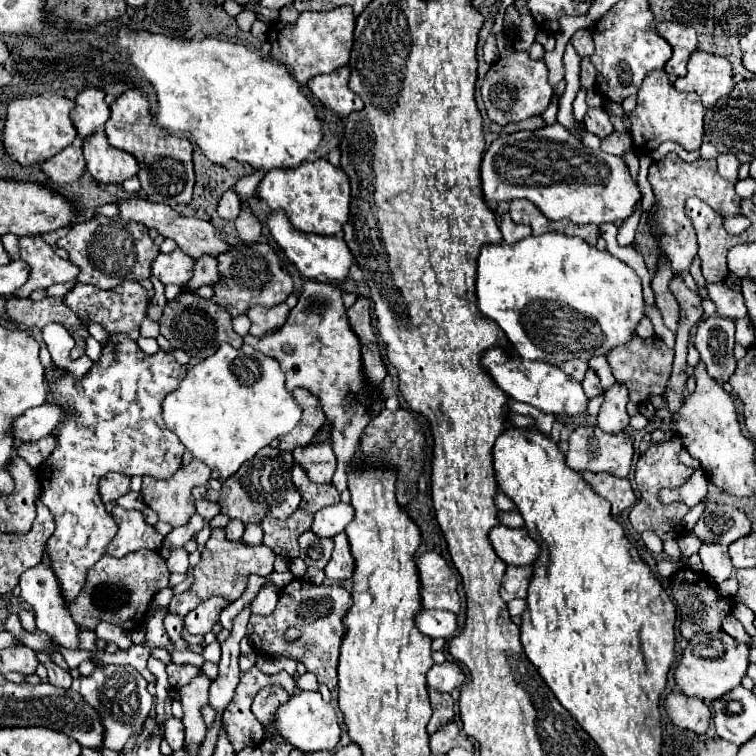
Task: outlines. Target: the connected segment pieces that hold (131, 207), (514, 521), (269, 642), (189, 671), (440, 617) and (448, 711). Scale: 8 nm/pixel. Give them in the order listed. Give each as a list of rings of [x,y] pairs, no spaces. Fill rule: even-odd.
[[[129,197],[129,199],[121,199],[115,203],[119,209],[119,217],[129,219],[129,221],[137,221],[137,223],[145,223],[149,229],[157,229],[159,235],[163,237],[171,237],[177,241],[177,245],[191,255],[193,259],[199,259],[203,253],[209,253],[213,257],[217,257],[219,253],[227,251],[229,245],[217,237],[217,229],[203,221],[203,219],[191,219],[191,217],[183,217],[179,215],[175,209],[171,209],[169,205],[161,205],[161,203],[153,203],[149,199],[139,199],[139,197]]]
[[[509,511],[509,513],[503,513],[499,519],[501,519],[501,523],[503,523],[505,527],[513,527],[513,529],[517,529],[517,527],[525,527],[525,525],[523,525],[525,521],[521,519],[521,515],[519,515],[517,511]]]
[[[293,579],[281,589],[279,603],[271,615],[251,615],[247,635],[253,647],[265,655],[283,653],[301,659],[307,671],[315,673],[319,683],[325,683],[333,691],[337,687],[337,659],[343,637],[343,617],[347,615],[351,603],[351,593],[341,585],[315,585],[307,579]],[[289,627],[297,627],[301,637],[287,641],[285,631]]]
[[[167,665],[167,675],[169,675],[169,683],[173,689],[181,689],[185,687],[187,683],[191,683],[195,679],[195,675],[199,673],[199,667],[195,665]]]
[[[423,609],[415,621],[417,621],[419,631],[429,635],[431,639],[437,639],[437,637],[453,639],[453,635],[459,633],[457,615],[451,611],[427,611],[427,609]]]
[[[433,689],[429,691],[429,699],[431,699],[431,707],[433,707],[433,717],[427,725],[427,731],[431,735],[439,727],[443,727],[455,719],[455,703],[453,703],[453,697],[449,693],[439,693]]]

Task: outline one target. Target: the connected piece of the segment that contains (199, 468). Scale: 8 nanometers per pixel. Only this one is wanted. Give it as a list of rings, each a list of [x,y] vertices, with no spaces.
[[[193,459],[189,465],[181,465],[181,469],[171,477],[171,479],[153,479],[153,477],[143,477],[143,489],[141,489],[141,495],[143,495],[143,501],[153,509],[157,511],[159,515],[159,521],[165,521],[169,523],[171,527],[181,527],[185,523],[189,523],[189,519],[195,515],[195,499],[191,495],[191,489],[199,483],[199,485],[207,485],[211,479],[211,469]]]

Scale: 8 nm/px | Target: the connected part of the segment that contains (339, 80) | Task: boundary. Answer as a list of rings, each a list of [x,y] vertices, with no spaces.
[[[339,67],[329,75],[317,75],[309,79],[311,93],[329,109],[337,113],[337,117],[347,119],[353,111],[363,109],[363,101],[349,89],[349,67]]]

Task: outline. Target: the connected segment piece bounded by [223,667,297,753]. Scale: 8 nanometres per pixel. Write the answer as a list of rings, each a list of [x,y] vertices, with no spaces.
[[[251,667],[247,673],[241,675],[241,681],[235,689],[235,697],[231,699],[223,715],[225,729],[237,753],[245,747],[261,745],[263,729],[251,711],[251,703],[253,703],[253,695],[257,695],[261,687],[271,687],[271,685],[281,685],[289,695],[297,693],[295,677],[291,677],[285,671],[277,675],[267,675],[267,673],[261,673],[257,667]]]

